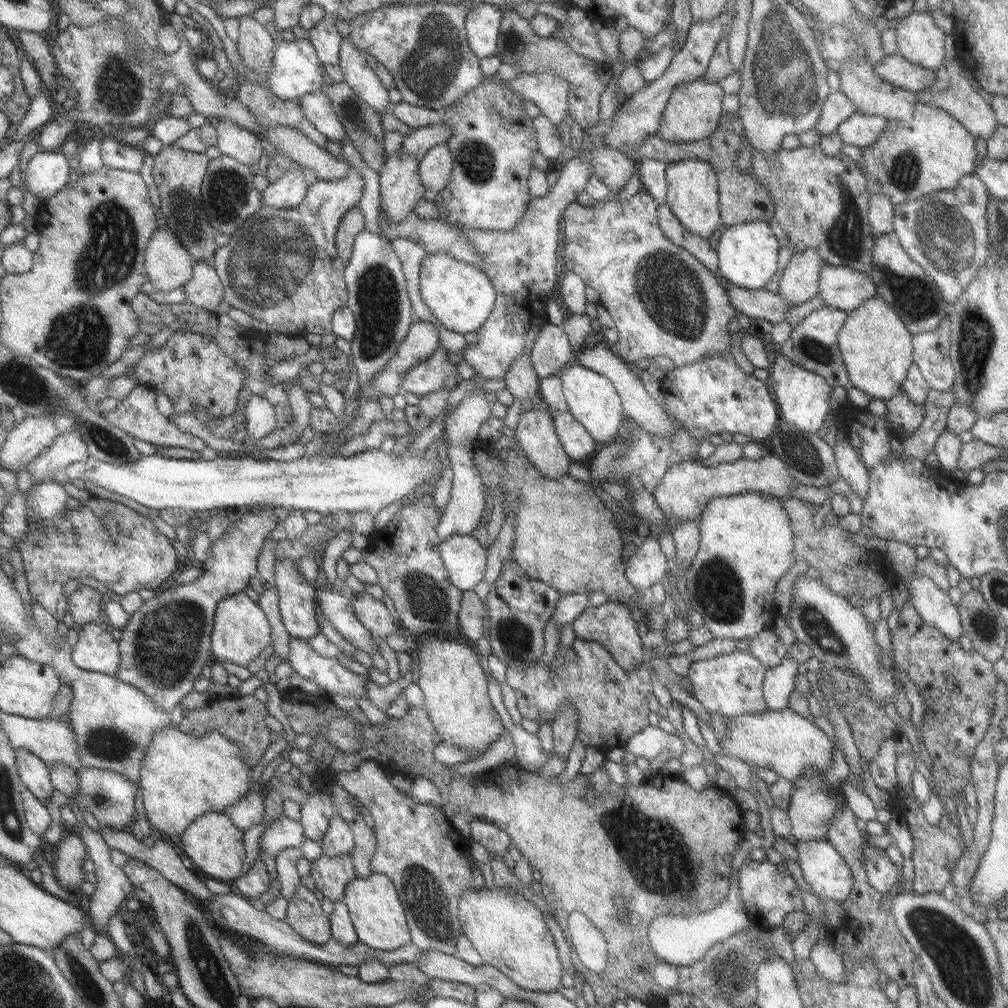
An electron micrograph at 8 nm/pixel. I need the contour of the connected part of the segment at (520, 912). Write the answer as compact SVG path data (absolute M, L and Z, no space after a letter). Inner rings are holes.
M481 888L479 891L468 891L462 897L459 912L463 933L484 965L491 966L511 980L513 984L529 992L556 991L560 987L559 979L563 972L552 934L547 924L543 922L539 909L524 900L521 894L518 895L501 888L492 890Z

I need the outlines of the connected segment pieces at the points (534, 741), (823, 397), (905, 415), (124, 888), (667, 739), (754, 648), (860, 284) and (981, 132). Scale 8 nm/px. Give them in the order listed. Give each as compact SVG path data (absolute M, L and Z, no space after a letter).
M509 724L509 735L515 747L515 763L521 769L538 771L548 759L535 734L529 734L520 724Z
M781 354L771 364L771 372L768 374L767 388L776 405L779 420L793 425L801 432L816 433L825 415L830 413L831 386L821 376L788 362Z
M905 389L884 403L887 408L885 415L885 418L888 418L887 429L891 438L900 440L920 426L923 419L922 406L912 404L907 398Z
M83 826L83 828L81 828L80 838L87 848L89 859L94 863L94 872L98 880L95 892L92 894L87 915L96 926L96 933L109 934L109 918L111 918L113 914L119 914L124 908L123 905L128 900L130 894L133 893L135 886L130 882L124 868L119 868L119 866L115 866L115 864L111 862L112 849L103 839L102 833L95 833L88 826Z
M644 726L639 732L627 738L623 743L623 750L629 752L631 756L641 756L647 761L653 760L659 751L667 749L671 758L679 760L683 744L676 735L671 735L658 726Z
M763 629L759 634L749 638L747 652L751 653L763 668L768 669L779 664L787 649L773 630Z
M824 264L819 270L817 295L821 297L825 307L849 313L865 300L875 297L875 287L870 275L851 267Z
M952 57L947 61L947 65L951 71L947 88L935 92L931 92L931 90L927 89L917 90L917 92L913 93L913 95L915 95L915 102L929 103L929 105L940 108L949 113L975 138L987 141L990 138L991 132L995 130L995 126L998 125L993 116L993 111L991 111L991 107L975 92L970 81L963 76L961 70L962 65L958 58Z

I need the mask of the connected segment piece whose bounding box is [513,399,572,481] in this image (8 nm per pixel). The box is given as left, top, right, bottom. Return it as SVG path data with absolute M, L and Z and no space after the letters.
M537 399L533 403L533 408L528 412L522 412L520 415L513 436L515 444L524 452L529 464L535 468L534 470L537 470L539 475L551 481L566 475L567 468L572 462L563 451L561 444L559 444L559 439L555 429L553 429L548 412L548 407Z

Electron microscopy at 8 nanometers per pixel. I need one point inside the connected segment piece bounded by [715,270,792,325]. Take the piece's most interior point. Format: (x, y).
(760, 303)

